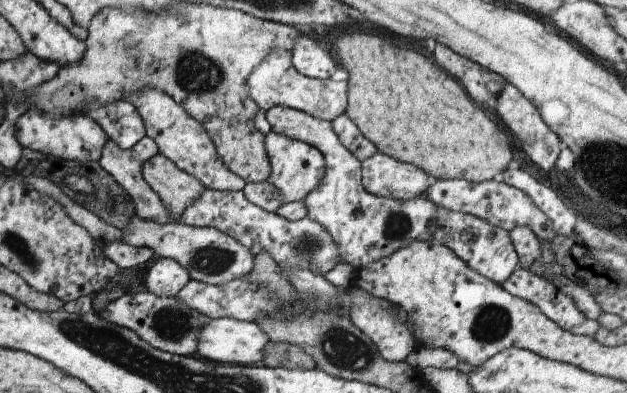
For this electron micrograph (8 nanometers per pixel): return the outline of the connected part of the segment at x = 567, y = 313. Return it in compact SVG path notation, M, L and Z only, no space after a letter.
M517 267L516 270L500 285L506 292L512 296L527 300L541 310L550 320L553 320L560 328L569 331L577 336L589 336L595 338L597 330L601 327L598 321L587 319L583 313L577 309L573 298L569 294L565 294L563 290L559 290L555 284L548 282L546 278Z

